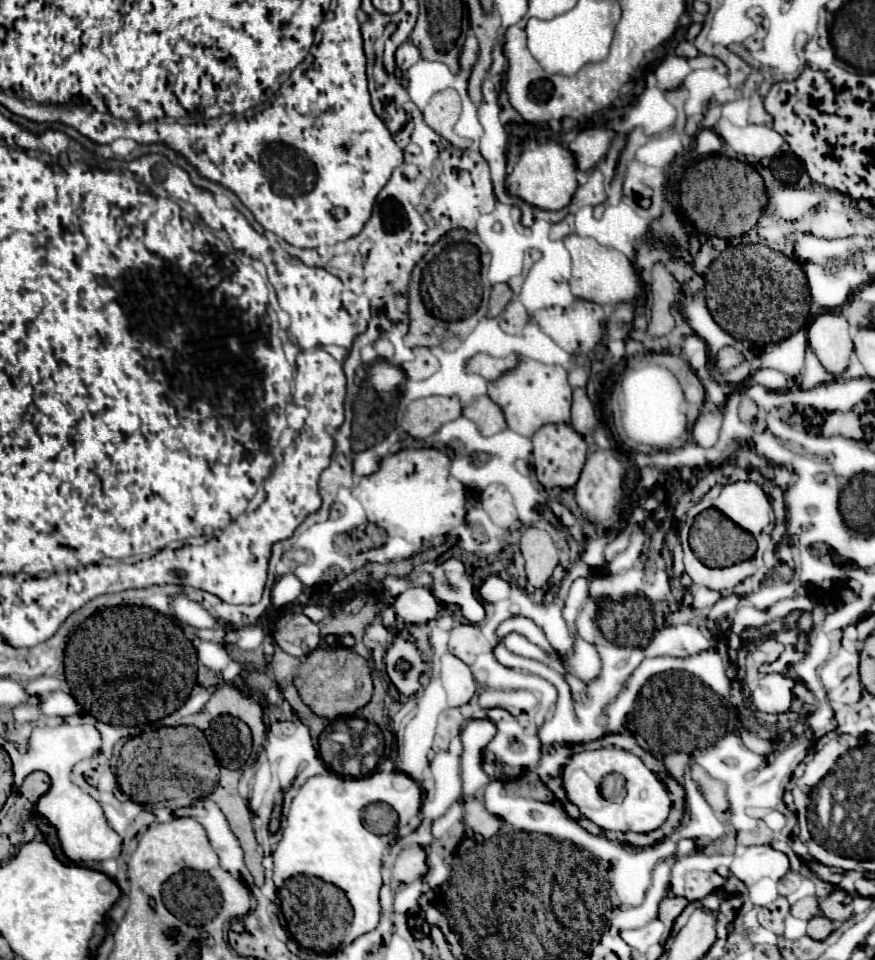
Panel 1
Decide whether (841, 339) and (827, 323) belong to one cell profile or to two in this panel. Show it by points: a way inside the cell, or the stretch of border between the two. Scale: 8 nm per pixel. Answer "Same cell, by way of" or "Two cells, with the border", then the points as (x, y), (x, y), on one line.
Same cell, by way of (834, 331)

